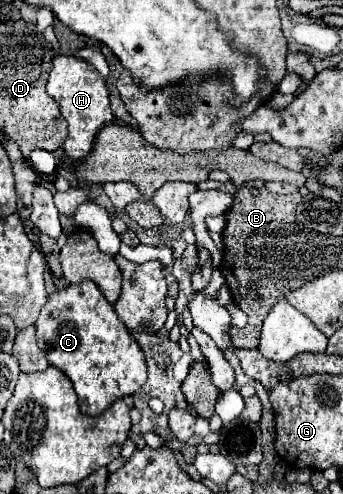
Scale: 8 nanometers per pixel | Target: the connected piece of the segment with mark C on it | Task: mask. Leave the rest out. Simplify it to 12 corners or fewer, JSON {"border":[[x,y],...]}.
{"border":[[92,280],[48,296],[40,350],[82,414],[138,392],[146,360]]}

